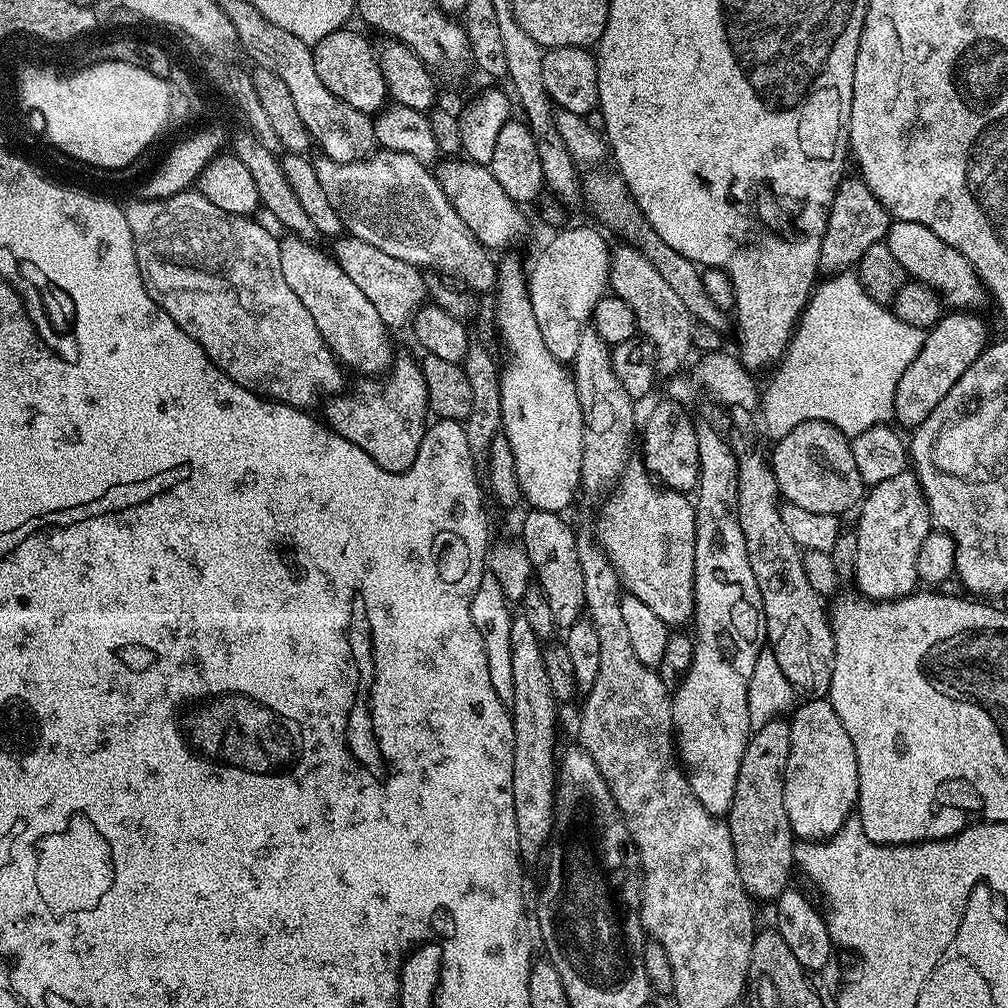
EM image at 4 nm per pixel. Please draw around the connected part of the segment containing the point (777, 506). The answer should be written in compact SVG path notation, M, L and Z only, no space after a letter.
M739 453L738 466L738 522L742 526L742 534L746 538L746 550L750 558L750 570L754 570L754 578L758 582L758 594L762 594L762 606L766 626L764 635L766 647L774 654L782 674L786 674L786 682L790 682L793 693L797 697L809 700L822 700L827 697L830 682L834 674L836 661L836 643L832 633L832 621L826 611L825 601L816 593L814 586L806 578L804 557L797 548L794 538L790 538L790 530L786 530L786 522L782 522L782 497L774 470L765 453Z

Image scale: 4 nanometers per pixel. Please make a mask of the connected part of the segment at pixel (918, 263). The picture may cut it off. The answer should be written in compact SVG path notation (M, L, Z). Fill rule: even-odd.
M893 220L891 226L888 227L886 242L890 246L890 254L894 254L898 262L902 262L905 273L913 281L920 281L931 287L949 309L979 309L980 299L985 299L986 296L986 289L980 283L980 275L975 272L965 256L958 254L954 246L942 242L942 238L934 234L934 230L918 222Z

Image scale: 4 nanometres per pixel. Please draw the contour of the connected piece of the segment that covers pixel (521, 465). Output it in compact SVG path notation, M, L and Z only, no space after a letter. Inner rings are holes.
M512 254L505 255L508 256L503 261L502 259L499 261L498 267L496 269L496 286L494 289L494 297L496 296L496 324L500 327L500 336L504 339L504 348L508 351L508 361L503 361L502 371L500 374L500 394L502 396L502 434L506 439L510 442L510 450L514 450L514 470L518 470L518 486L520 487L520 494L523 500L523 503L527 507L532 510L546 510L547 512L558 512L563 513L565 511L564 508L568 508L572 504L572 499L575 498L576 492L578 496L578 489L580 488L580 475L582 474L582 434L584 433L584 419L582 418L582 406L578 402L578 394L576 393L576 381L572 379L572 373L566 367L566 364L562 361L556 360L553 354L550 354L549 347L546 346L545 339L542 338L541 331L538 330L538 323L534 320L534 311L531 310L531 298L528 295L528 279L529 277L526 275L526 268L519 264L518 261L512 257Z

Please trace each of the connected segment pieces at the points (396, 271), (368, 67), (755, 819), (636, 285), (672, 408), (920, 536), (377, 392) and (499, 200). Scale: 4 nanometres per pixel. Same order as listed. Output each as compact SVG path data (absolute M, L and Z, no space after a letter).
M344 234L333 244L336 245L330 249L331 255L347 277L366 294L371 305L378 310L382 322L392 330L402 327L403 324L404 327L411 325L416 312L426 303L425 273L413 264L402 262L402 258L393 258L383 250L378 250L378 246L362 242L362 238L357 236Z
M345 26L334 30L317 44L311 45L314 70L318 70L318 78L322 78L322 86L326 86L330 94L342 98L342 102L354 106L354 110L375 114L390 100L382 70L378 66L376 48L362 33L351 32L350 29Z
M777 718L766 722L749 735L748 745L742 754L742 766L738 766L738 782L734 786L734 802L730 806L726 823L730 830L730 838L734 846L734 858L738 862L738 874L742 878L742 886L749 897L757 901L774 902L789 887L788 875L794 872L792 849L794 835L791 824L787 820L786 808L783 806L783 775L786 774L786 760L790 753L789 721Z
M621 243L621 248L611 249L609 280L611 295L622 298L636 315L639 335L648 339L656 348L656 367L661 373L676 374L684 364L692 347L692 326L694 319L685 303L674 294L673 287L662 278L647 258L631 244Z
M664 398L661 404L656 404L648 412L648 417L642 420L642 440L644 436L644 457L642 463L653 480L665 488L675 492L691 493L700 481L700 463L698 462L698 434L696 433L696 420L694 416L684 409L681 401Z
M905 470L894 478L888 478L886 482L871 485L859 505L859 512L854 543L859 595L874 601L900 600L913 595L918 588L918 550L922 550L922 542L926 542L928 533L934 528L930 506L915 471Z
M397 355L383 378L364 378L347 394L337 394L327 401L323 419L342 438L366 450L378 466L387 472L405 472L418 458L424 432L430 423L426 382L419 363Z
M444 158L435 165L434 175L450 206L454 206L454 214L458 214L458 218L470 226L470 234L474 234L474 238L478 238L478 242L482 242L485 248L512 250L515 244L523 242L528 232L525 209L515 204L510 194L498 186L498 178L494 178L491 167L467 158Z

